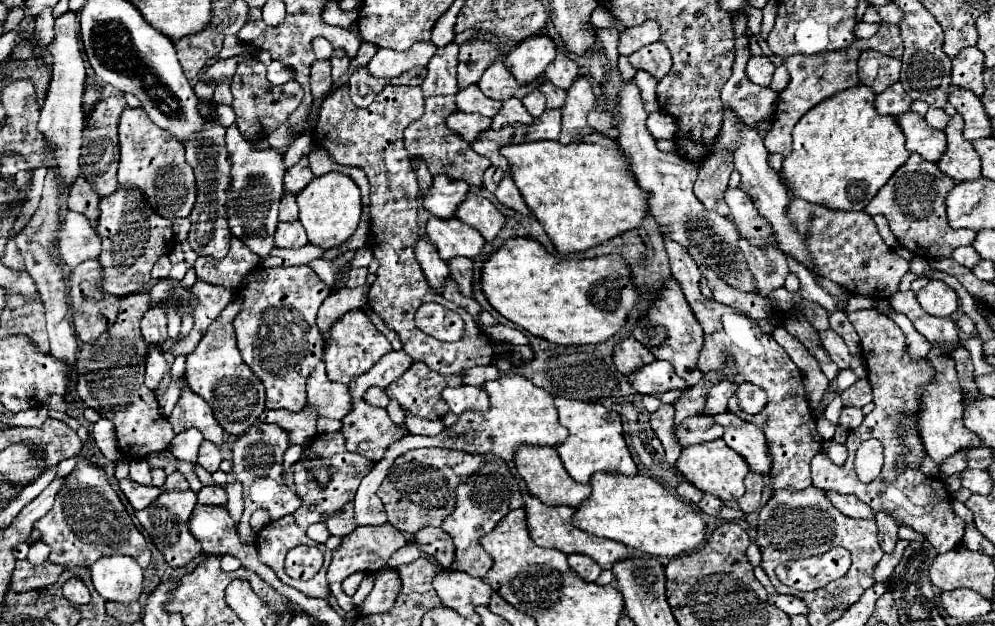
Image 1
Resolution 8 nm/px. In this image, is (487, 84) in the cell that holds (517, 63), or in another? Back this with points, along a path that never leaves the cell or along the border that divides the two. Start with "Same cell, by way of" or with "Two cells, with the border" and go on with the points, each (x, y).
Two cells, with the border (503, 58), (504, 66), (507, 66), (510, 74), (522, 86), (533, 84), (544, 76)

